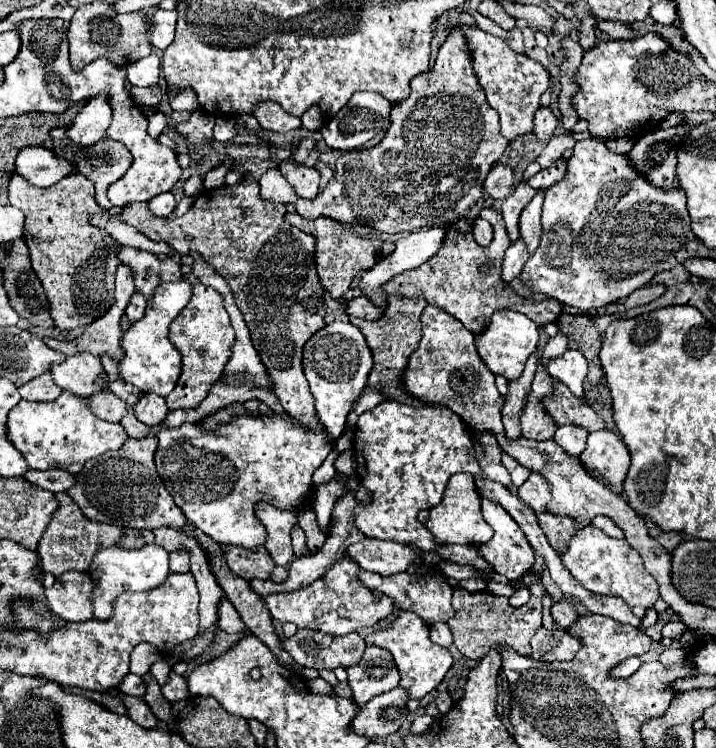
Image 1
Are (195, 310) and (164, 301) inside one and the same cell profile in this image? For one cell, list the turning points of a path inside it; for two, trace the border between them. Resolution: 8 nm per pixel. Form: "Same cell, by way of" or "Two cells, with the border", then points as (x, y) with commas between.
Two cells, with the border (179, 376), (182, 370), (182, 358), (178, 350), (168, 339), (168, 331), (171, 322), (175, 320), (191, 299), (192, 285)

